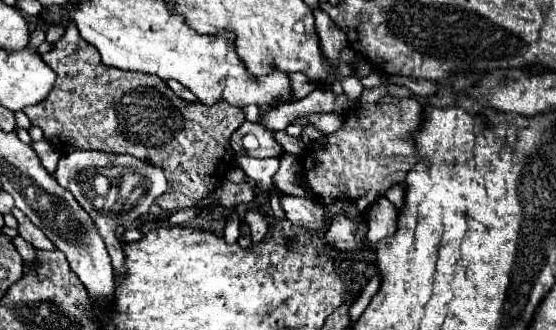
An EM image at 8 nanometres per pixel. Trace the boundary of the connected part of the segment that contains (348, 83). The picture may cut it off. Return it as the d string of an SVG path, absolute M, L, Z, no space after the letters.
M348 75L348 77L340 77L340 83L342 83L342 89L344 89L344 93L352 99L356 99L360 93L362 93L362 83L360 83L360 79L356 77L356 75Z

